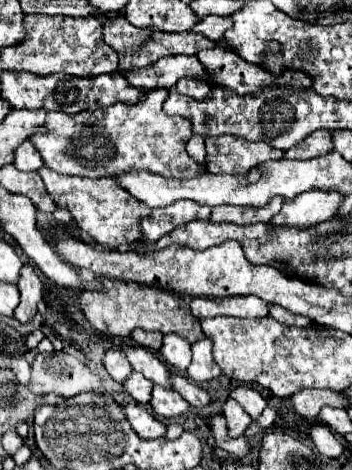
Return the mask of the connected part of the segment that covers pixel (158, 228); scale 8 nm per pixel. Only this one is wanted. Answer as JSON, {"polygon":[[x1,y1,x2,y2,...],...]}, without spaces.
{"polygon":[[175,201,167,207,157,207,151,211,149,217,141,221,143,227,143,239,137,241,137,245,149,245,155,243,165,233,171,233,175,227,187,225,187,221,195,219,209,219,211,207,199,205,197,201]]}

